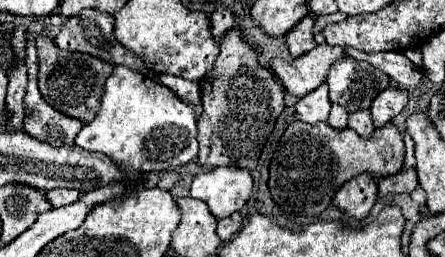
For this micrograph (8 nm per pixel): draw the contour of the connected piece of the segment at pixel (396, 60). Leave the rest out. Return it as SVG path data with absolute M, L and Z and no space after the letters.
M347 49L347 55L357 61L367 61L375 69L381 69L391 81L395 81L401 89L417 87L425 75L423 69L414 65L401 51L383 51L379 53L361 53L357 49Z

